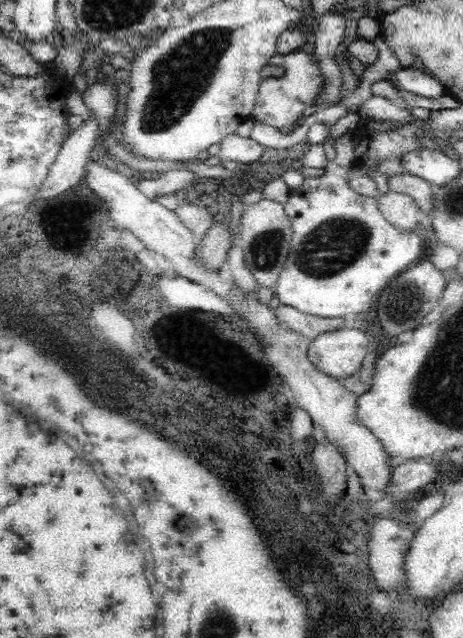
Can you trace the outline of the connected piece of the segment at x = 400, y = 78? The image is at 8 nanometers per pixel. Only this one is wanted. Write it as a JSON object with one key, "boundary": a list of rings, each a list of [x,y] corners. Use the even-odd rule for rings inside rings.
{"boundary":[[[400,68],[396,73],[392,74],[392,78],[401,87],[405,87],[407,91],[423,98],[437,99],[446,95],[447,89],[445,86],[435,76],[429,74],[428,71]]]}

